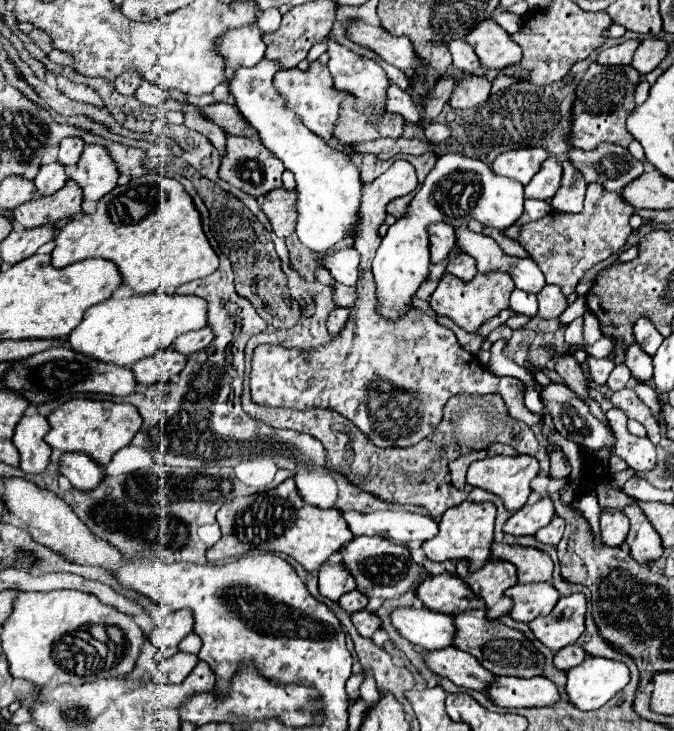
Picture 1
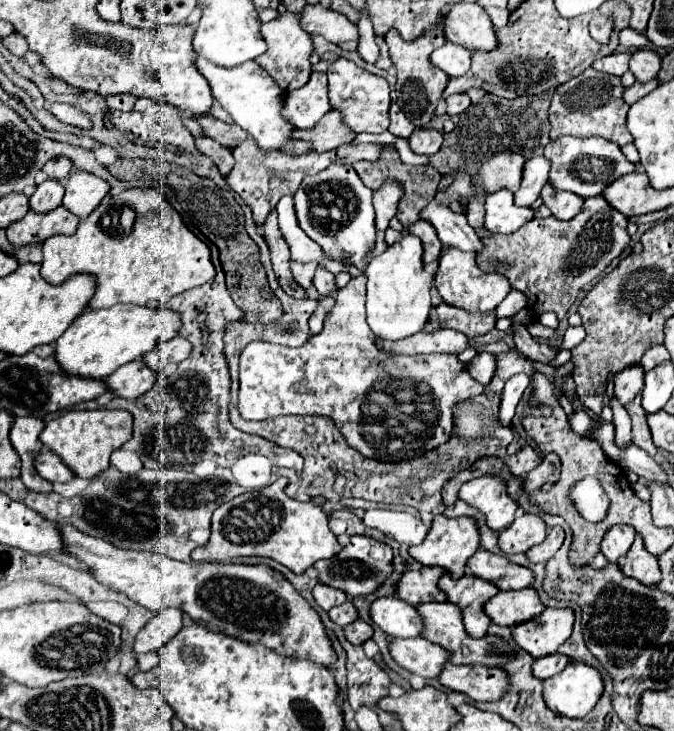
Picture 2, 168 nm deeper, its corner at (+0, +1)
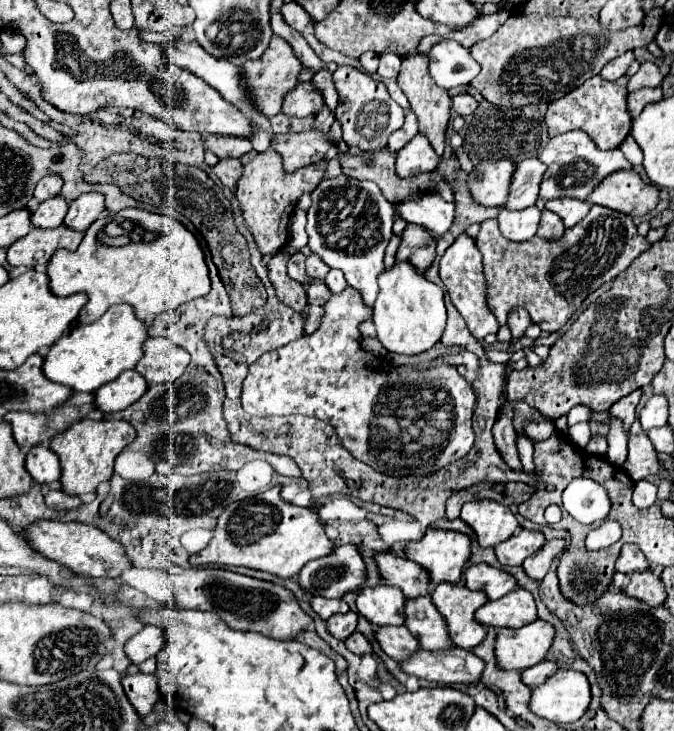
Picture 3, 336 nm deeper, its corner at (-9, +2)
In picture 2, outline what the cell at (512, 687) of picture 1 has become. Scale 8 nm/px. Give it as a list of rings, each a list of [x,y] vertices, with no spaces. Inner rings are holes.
[[[447,663],[437,681],[451,691],[469,695],[473,701],[497,701],[507,691],[507,675],[499,667],[467,667]]]

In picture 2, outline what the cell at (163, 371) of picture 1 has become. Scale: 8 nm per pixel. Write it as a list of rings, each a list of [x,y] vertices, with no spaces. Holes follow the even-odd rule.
[[[141,359],[119,367],[119,371],[115,371],[105,379],[107,389],[121,399],[141,397],[151,389],[153,383],[155,383],[155,373],[149,371],[149,367],[143,365]]]

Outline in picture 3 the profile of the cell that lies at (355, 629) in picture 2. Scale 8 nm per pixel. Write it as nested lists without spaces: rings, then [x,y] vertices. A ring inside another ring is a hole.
[[[356,630],[354,634],[348,636],[346,646],[348,646],[354,654],[366,654],[366,652],[372,652],[372,644],[370,644],[370,640],[368,640],[362,632],[358,632],[358,630]]]

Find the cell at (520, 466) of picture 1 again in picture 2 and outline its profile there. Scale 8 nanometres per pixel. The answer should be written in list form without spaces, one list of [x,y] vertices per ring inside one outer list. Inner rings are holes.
[[[493,475],[465,483],[459,491],[459,499],[479,509],[485,515],[487,527],[493,531],[507,529],[515,519],[517,503],[505,493],[503,481],[495,479]]]

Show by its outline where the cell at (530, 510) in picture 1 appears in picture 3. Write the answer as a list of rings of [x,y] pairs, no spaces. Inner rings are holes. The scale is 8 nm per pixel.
[[[518,530],[512,538],[496,546],[496,556],[504,566],[520,566],[530,554],[544,546],[546,538],[536,530]]]

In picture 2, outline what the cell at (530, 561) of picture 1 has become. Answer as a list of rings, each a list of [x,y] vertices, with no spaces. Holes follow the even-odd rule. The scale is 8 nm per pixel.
[[[479,549],[467,561],[467,573],[477,575],[479,579],[487,579],[489,583],[495,583],[501,591],[525,589],[533,583],[533,573],[527,567],[513,565],[505,557],[493,555],[483,549]]]

